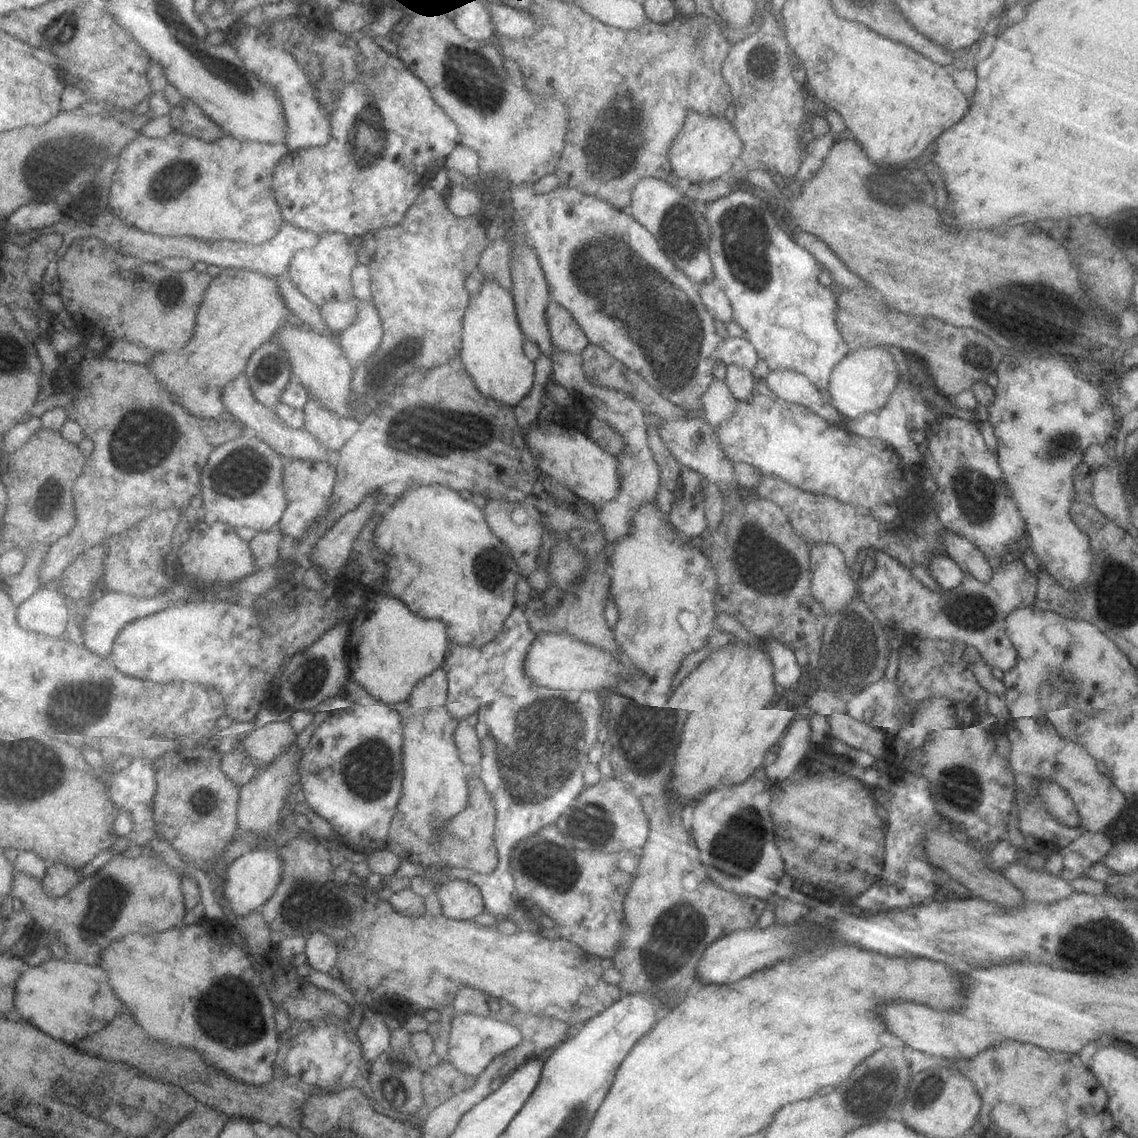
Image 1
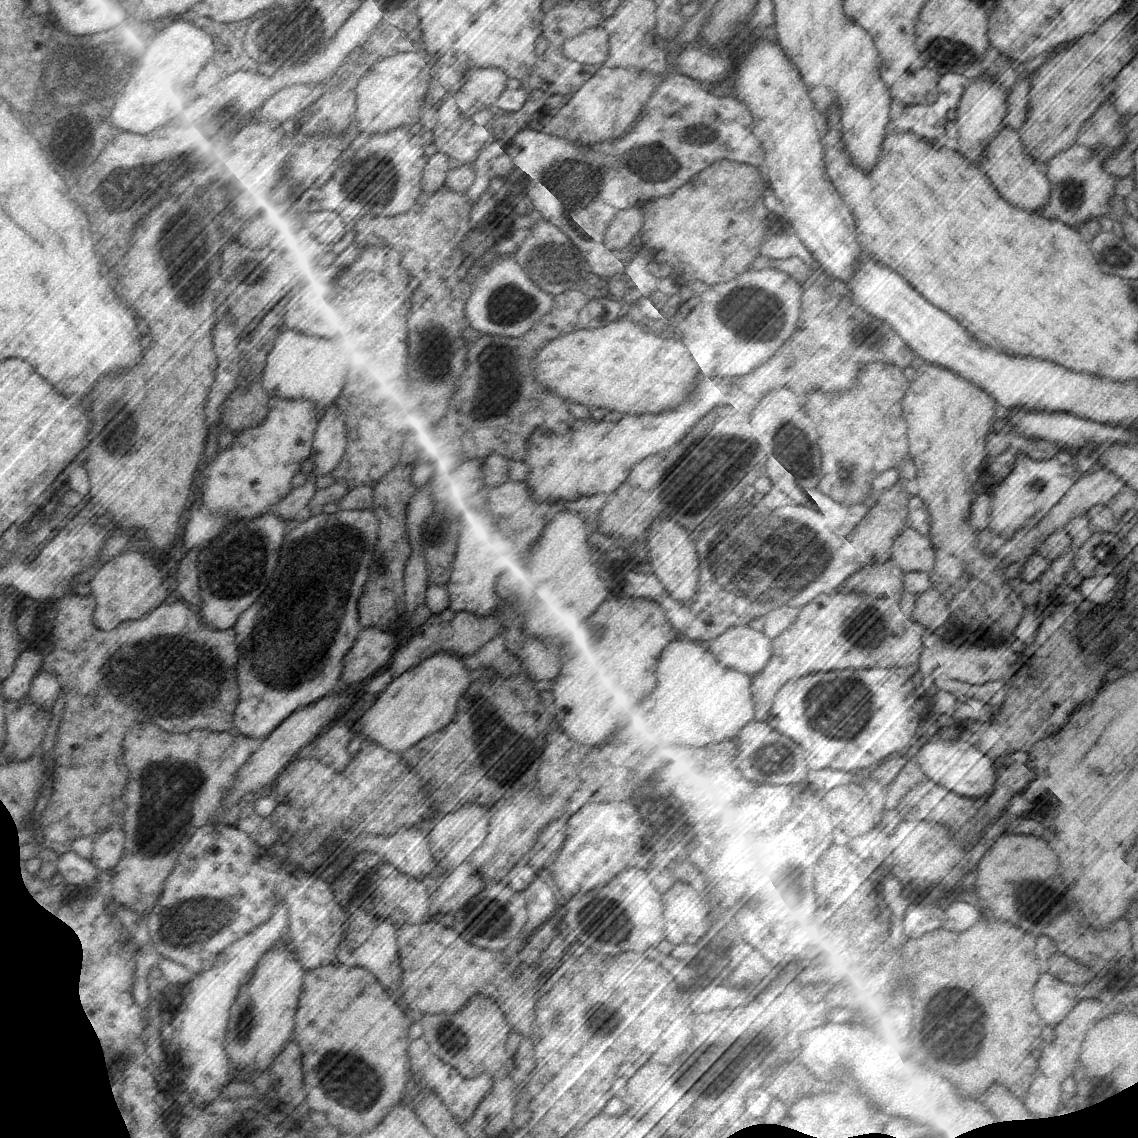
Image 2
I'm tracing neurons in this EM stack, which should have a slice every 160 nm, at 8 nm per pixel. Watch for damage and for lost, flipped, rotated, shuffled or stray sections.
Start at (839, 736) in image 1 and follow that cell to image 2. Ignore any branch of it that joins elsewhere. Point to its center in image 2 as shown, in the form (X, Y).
(627, 224)

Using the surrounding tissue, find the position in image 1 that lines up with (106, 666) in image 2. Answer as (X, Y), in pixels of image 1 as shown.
(643, 92)

